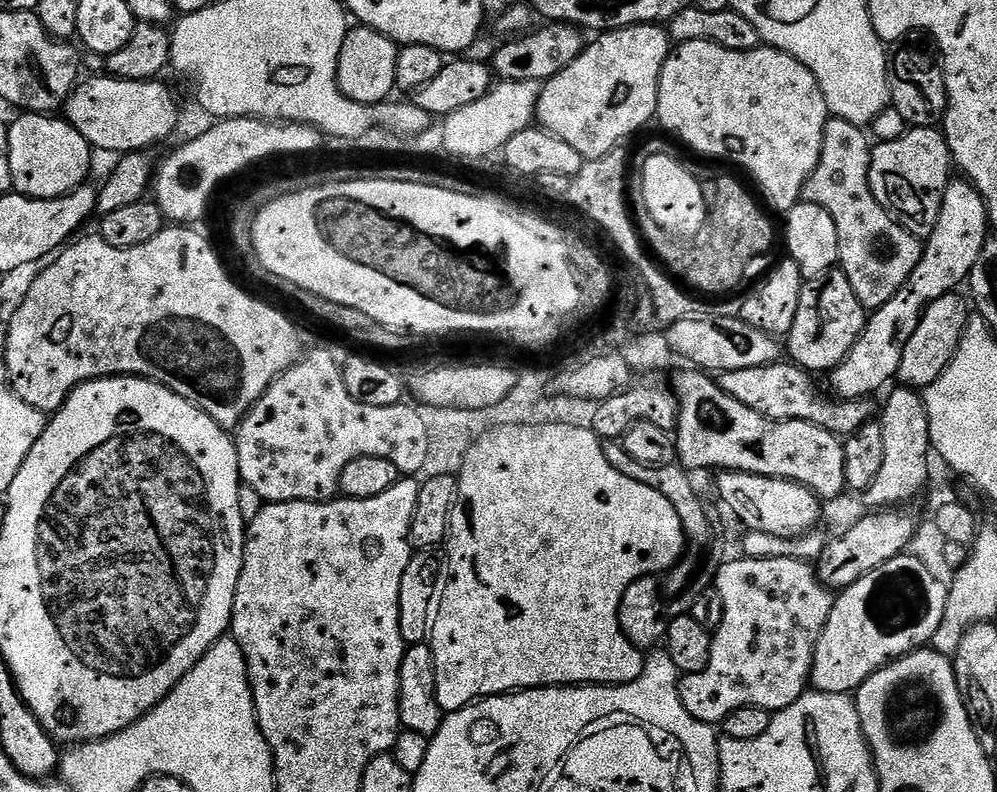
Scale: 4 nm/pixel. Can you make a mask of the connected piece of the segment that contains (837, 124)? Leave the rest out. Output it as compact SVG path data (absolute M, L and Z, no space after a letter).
M829 118L822 134L822 154L814 174L806 182L805 204L817 204L834 218L838 226L839 267L846 274L858 302L865 310L875 310L890 302L914 274L914 266L924 253L921 237L904 229L892 213L885 210L870 190L870 162L873 145L859 124Z

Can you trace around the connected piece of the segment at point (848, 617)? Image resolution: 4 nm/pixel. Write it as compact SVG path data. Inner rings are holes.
M909 554L890 558L890 562L870 570L870 574L858 578L858 582L843 589L833 599L830 618L826 618L826 626L814 650L811 687L826 694L855 693L862 682L870 678L870 674L882 670L892 660L909 656L910 653L931 645L934 630L938 630L942 614L946 614L947 597L948 586L938 582L918 558Z

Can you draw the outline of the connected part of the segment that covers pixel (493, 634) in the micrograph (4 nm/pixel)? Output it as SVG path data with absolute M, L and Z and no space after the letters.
M543 424L542 426L498 426L482 438L475 440L466 454L458 473L458 502L456 509L452 511L452 521L448 527L448 539L446 541L446 563L448 566L448 585L444 588L444 593L438 606L436 621L432 627L430 643L432 653L434 654L434 666L436 667L436 697L438 706L446 714L450 712L459 712L467 704L477 700L483 700L486 696L503 696L509 692L519 692L526 688L559 688L561 686L615 686L617 684L629 684L634 682L642 674L644 661L646 659L643 651L630 650L627 638L624 637L623 630L619 626L619 604L622 602L622 596L634 582L644 577L655 577L657 574L667 573L669 570L681 562L684 552L684 539L686 533L683 528L681 518L678 518L678 510L670 506L670 498L662 498L658 490L646 486L642 482L634 482L634 478L626 478L622 470L614 470L610 462L606 462L604 453L604 444L598 439L591 428L579 428L578 426L562 426L561 424Z

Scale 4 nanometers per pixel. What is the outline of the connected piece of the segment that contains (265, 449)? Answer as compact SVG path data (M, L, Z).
M316 348L313 352L305 351L296 363L289 366L289 368L272 383L266 390L266 394L262 394L262 398L258 398L256 405L244 415L244 420L241 422L240 427L235 429L234 439L236 442L236 453L238 454L238 466L240 467L240 479L242 483L246 486L250 486L250 490L255 490L255 492L260 495L261 501L269 504L294 502L295 500L318 502L319 504L326 503L339 493L342 470L346 470L347 464L354 462L354 458L366 458L367 456L386 458L398 466L398 470L401 474L423 473L424 467L426 466L426 453L430 447L430 441L426 438L426 425L422 423L419 411L417 411L415 407L412 409L411 406L408 405L408 402L401 402L394 406L366 406L366 402L358 402L354 398L350 398L350 390L346 390L344 369L341 361L339 359L336 361L324 348Z

